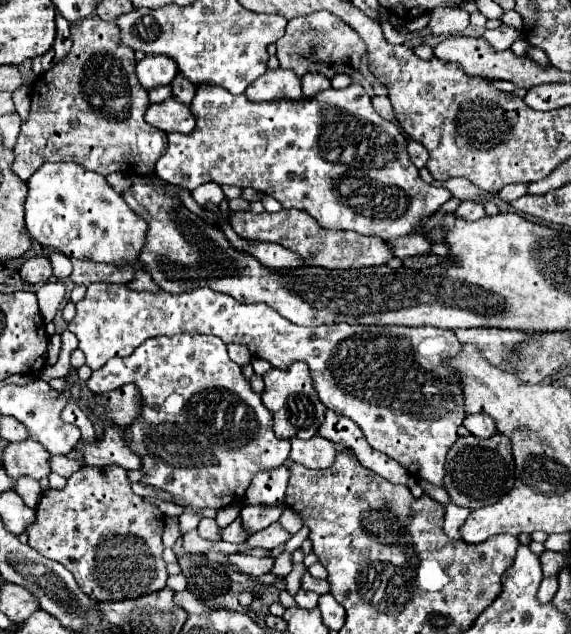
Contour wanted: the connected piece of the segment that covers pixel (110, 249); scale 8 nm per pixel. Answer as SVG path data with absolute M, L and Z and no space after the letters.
M46 162L28 180L26 228L30 236L68 258L106 262L114 266L134 264L146 242L146 220L134 214L102 174L74 162Z

